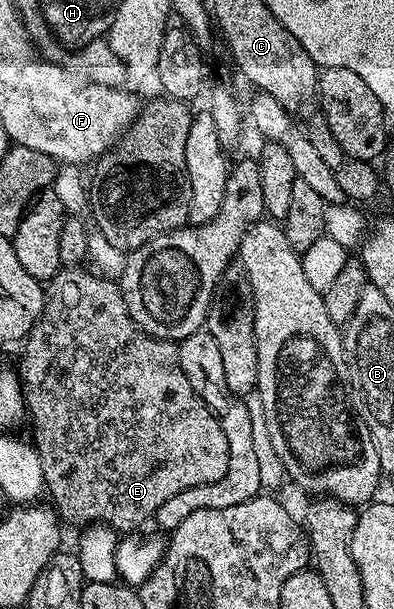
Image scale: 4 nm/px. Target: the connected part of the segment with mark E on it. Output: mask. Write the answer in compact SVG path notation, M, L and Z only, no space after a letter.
M78 266L75 268L62 267L60 271L53 276L53 279L48 281L46 287L46 297L43 314L36 320L35 326L29 331L28 335L23 341L23 358L21 360L21 368L19 367L19 375L23 385L23 391L25 394L25 409L27 411L28 423L33 423L33 437L31 437L32 443L35 445L38 456L42 460L43 474L45 475L45 487L47 489L47 496L51 501L52 507L55 509L58 517L62 521L65 520L69 524L81 524L80 526L88 526L91 524L103 524L107 528L112 528L121 534L129 534L137 528L140 524L145 524L156 517L159 506L163 506L163 502L167 502L167 498L175 498L175 494L179 494L183 490L191 490L195 486L203 486L204 484L214 484L219 482L219 478L223 478L227 474L229 469L229 447L227 446L227 434L223 430L223 426L217 421L217 415L213 413L206 404L199 398L199 394L195 394L195 390L191 386L191 382L187 382L187 374L183 374L183 366L179 362L179 347L174 341L160 340L154 336L149 336L145 333L140 326L138 326L131 314L127 310L127 304L121 293L121 285L116 279L106 278L104 275L98 274L96 271L88 270L84 272L84 267Z

